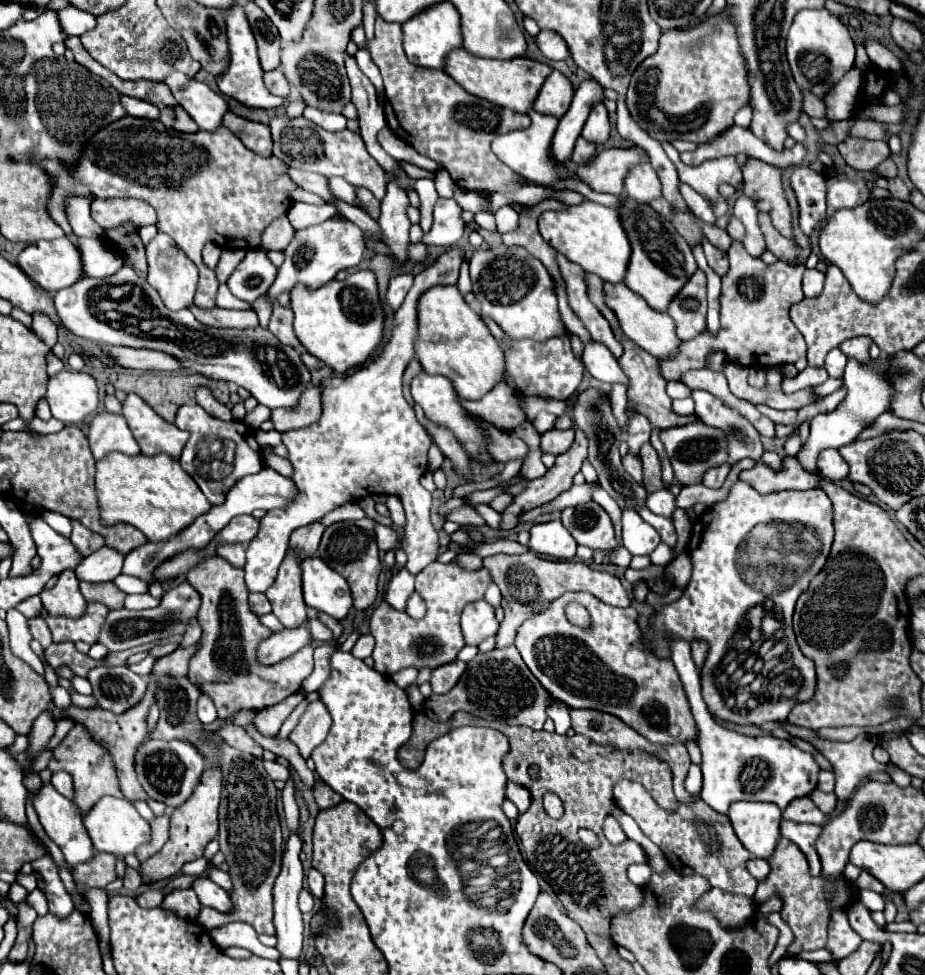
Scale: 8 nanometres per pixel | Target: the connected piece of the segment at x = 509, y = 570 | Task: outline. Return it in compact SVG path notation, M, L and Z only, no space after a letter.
M529 551L523 555L491 555L483 559L483 565L491 571L493 581L499 585L503 601L501 607L505 611L505 619L499 625L499 631L495 635L497 639L497 649L509 647L515 643L517 629L523 621L527 621L531 615L543 613L551 601L561 597L567 591L587 591L599 597L601 601L613 605L613 607L627 607L629 597L621 585L621 581L607 573L607 571L597 571L585 565L583 561L551 561L551 559L541 559L537 553Z

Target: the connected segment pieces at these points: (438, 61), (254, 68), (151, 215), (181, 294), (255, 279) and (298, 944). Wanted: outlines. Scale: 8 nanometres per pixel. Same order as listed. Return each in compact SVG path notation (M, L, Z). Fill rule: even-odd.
M451 1L439 3L435 7L429 7L427 11L421 11L407 23L403 23L403 47L407 53L407 59L413 65L429 67L429 69L445 69L447 55L455 49L463 47L463 33L461 33L461 17L459 11L451 5Z
M233 7L231 11L225 13L225 21L227 21L227 35L229 35L229 51L231 51L231 63L229 69L225 71L225 75L219 79L219 89L223 95L229 95L233 99L237 99L239 103L247 105L247 107L281 107L287 103L285 97L277 97L271 95L263 83L263 69L259 63L257 43L253 37L253 31L247 23L247 17L243 15L243 7Z
M95 199L91 203L91 217L103 229L117 229L125 221L143 227L153 225L157 219L155 209L139 199Z
M157 233L157 237L147 245L147 265L149 265L147 281L151 287L157 289L167 309L181 311L193 303L199 279L198 269L195 263L189 261L189 257L175 245L175 241L169 235Z
M249 249L245 259L237 265L235 273L229 277L227 287L231 293L247 303L269 291L277 277L277 267L267 257L265 249Z
M289 833L289 839L285 843L285 853L283 853L283 863L281 863L281 873L279 879L275 881L273 887L273 897L275 897L275 929L277 929L277 951L281 953L283 959L299 959L301 949L303 949L303 917L297 905L299 893L303 889L303 865L299 859L301 853L301 839L295 833Z

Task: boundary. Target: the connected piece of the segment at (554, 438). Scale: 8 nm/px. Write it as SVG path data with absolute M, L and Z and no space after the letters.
M549 429L547 433L541 435L541 453L559 455L561 451L567 451L567 447L571 447L573 437L575 437L573 429L567 429L567 431Z

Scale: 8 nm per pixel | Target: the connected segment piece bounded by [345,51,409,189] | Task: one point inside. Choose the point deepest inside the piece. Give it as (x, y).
(372, 119)

